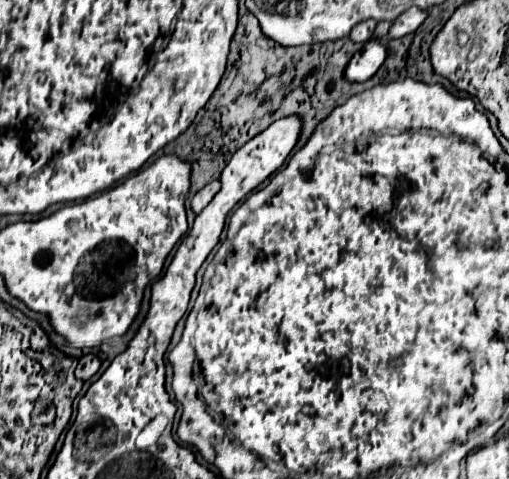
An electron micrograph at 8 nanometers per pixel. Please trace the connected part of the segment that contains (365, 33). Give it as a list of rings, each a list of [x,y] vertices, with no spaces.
[[[369,19],[369,21],[365,21],[365,23],[359,23],[359,25],[353,27],[353,31],[351,31],[351,39],[353,39],[355,43],[365,43],[365,41],[369,41],[369,39],[373,37],[375,25],[377,25],[377,21],[373,21],[373,19]]]

